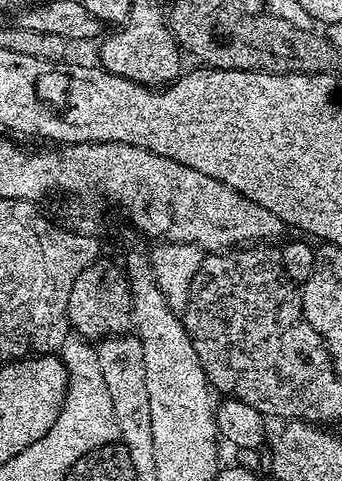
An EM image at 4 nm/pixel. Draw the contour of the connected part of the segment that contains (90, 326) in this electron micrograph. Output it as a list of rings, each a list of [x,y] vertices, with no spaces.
[[[99,258],[79,278],[75,278],[75,286],[71,286],[71,298],[67,298],[67,314],[69,327],[78,336],[84,336],[90,342],[100,342],[110,336],[123,336],[130,331],[133,324],[133,285],[120,263],[112,264],[106,258]]]

